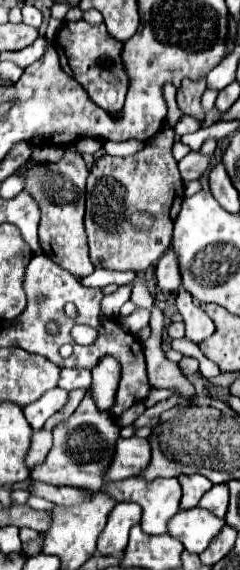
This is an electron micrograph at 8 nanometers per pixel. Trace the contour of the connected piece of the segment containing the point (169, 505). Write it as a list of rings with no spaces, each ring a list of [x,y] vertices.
[[[131,476],[127,480],[105,484],[101,492],[109,494],[115,502],[137,502],[143,508],[141,530],[145,534],[165,534],[167,532],[167,522],[171,520],[171,516],[175,516],[179,512],[181,486],[179,486],[177,478],[155,478],[153,482],[147,482],[141,476]]]

